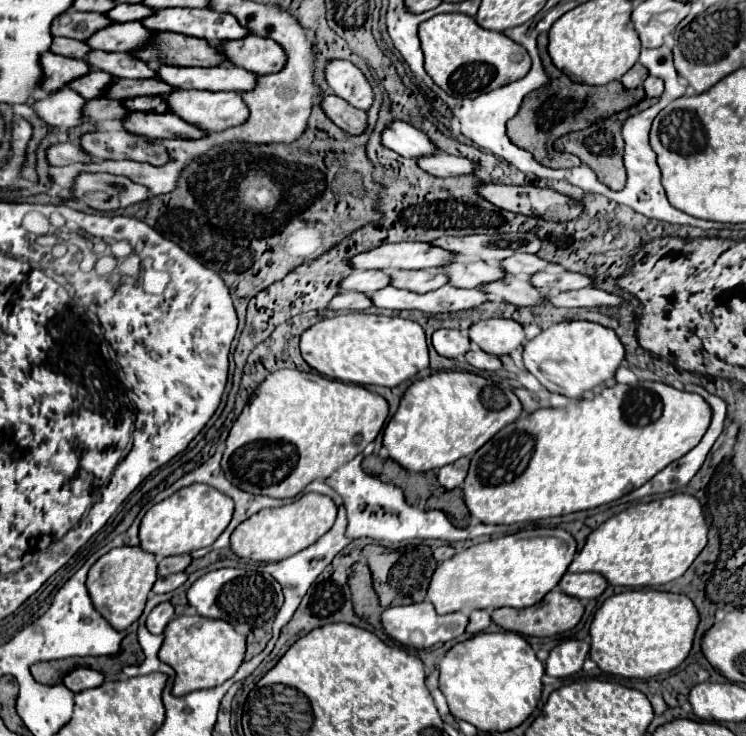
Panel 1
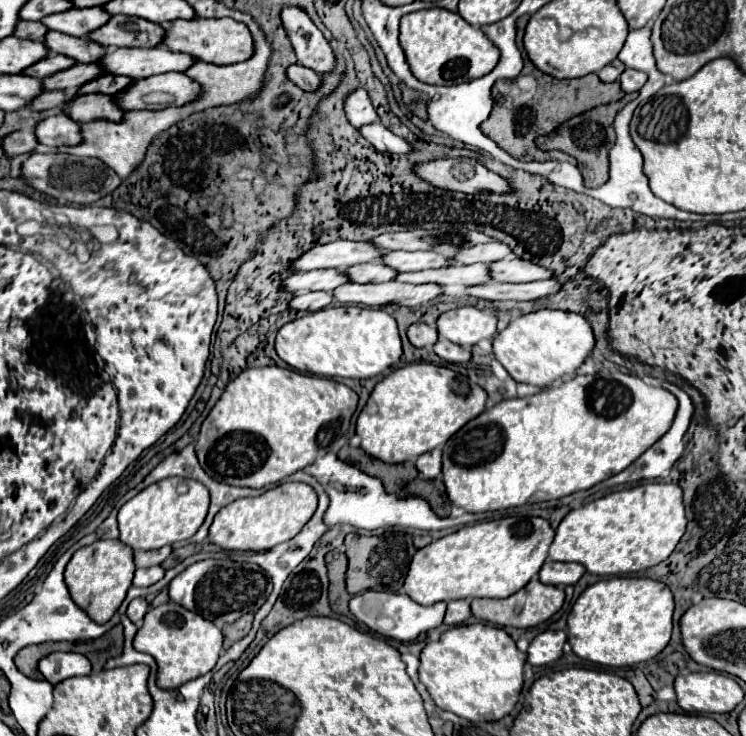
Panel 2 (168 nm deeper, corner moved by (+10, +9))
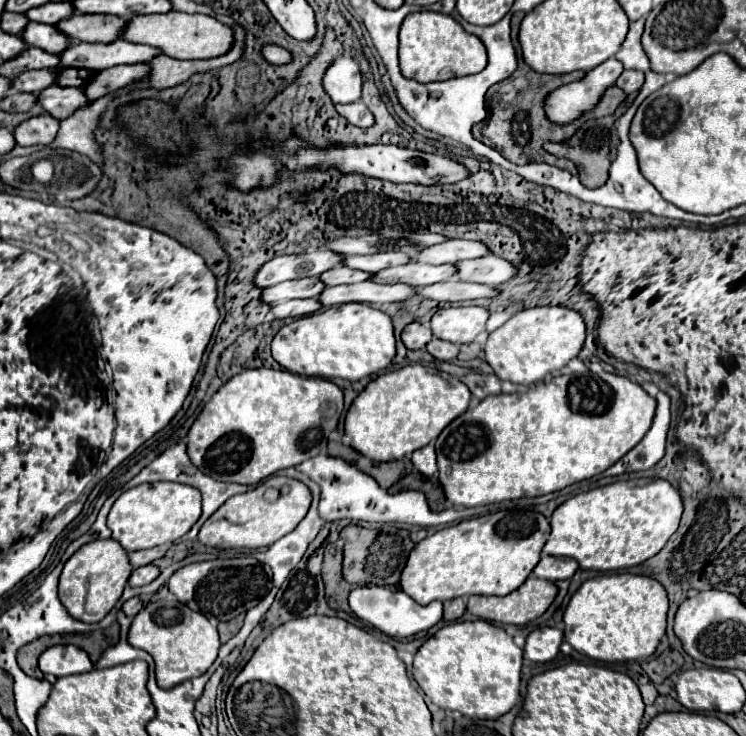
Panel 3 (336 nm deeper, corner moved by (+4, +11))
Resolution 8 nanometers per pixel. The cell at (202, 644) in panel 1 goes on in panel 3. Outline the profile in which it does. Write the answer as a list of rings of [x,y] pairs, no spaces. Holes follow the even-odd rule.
[[[162,599],[148,603],[132,621],[128,633],[130,645],[148,651],[156,663],[158,687],[170,689],[186,679],[194,679],[210,669],[218,657],[220,639],[218,629],[202,615],[186,607],[184,603]]]

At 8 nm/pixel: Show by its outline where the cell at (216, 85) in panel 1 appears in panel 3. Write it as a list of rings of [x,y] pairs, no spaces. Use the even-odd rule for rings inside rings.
[[[128,39],[112,41],[110,45],[94,43],[74,43],[66,53],[62,53],[62,67],[82,67],[90,71],[102,71],[116,65],[136,65],[152,61],[162,55],[160,49],[150,45],[138,45]]]

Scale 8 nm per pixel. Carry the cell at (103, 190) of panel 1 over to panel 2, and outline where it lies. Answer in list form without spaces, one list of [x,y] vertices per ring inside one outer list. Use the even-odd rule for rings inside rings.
[[[32,153],[20,167],[20,177],[34,187],[38,193],[44,193],[48,197],[54,197],[58,201],[78,203],[78,205],[90,205],[104,195],[112,193],[120,185],[120,177],[100,163],[100,159],[94,157],[76,157],[68,153]]]

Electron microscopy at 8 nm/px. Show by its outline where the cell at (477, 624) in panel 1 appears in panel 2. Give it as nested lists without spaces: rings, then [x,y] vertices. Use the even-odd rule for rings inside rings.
[[[452,601],[446,607],[446,625],[460,625],[470,617],[470,601]]]

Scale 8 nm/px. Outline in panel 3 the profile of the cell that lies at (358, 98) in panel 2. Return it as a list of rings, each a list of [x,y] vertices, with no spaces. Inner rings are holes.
[[[348,55],[336,59],[324,75],[324,89],[334,103],[348,105],[348,103],[360,101],[362,75],[360,75],[358,63]]]

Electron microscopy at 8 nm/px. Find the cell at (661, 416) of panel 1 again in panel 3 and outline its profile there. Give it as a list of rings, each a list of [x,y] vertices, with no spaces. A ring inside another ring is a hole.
[[[584,371],[584,373],[570,373],[570,375],[558,375],[554,377],[550,383],[544,385],[534,385],[530,387],[526,393],[500,393],[500,395],[490,395],[486,399],[480,401],[478,407],[468,409],[462,417],[456,417],[436,439],[436,455],[438,455],[438,469],[440,469],[440,483],[444,487],[446,499],[454,505],[462,505],[462,507],[478,507],[478,505],[490,505],[490,503],[500,503],[506,499],[520,499],[520,497],[538,497],[538,495],[546,495],[546,493],[554,493],[560,491],[572,483],[578,483],[582,479],[590,479],[602,471],[606,471],[610,465],[614,465],[616,461],[620,461],[630,449],[634,449],[644,435],[648,433],[652,421],[654,421],[654,411],[656,411],[656,399],[652,395],[648,395],[638,383],[630,381],[628,377],[616,375],[616,373],[602,373],[596,375],[592,371]]]

